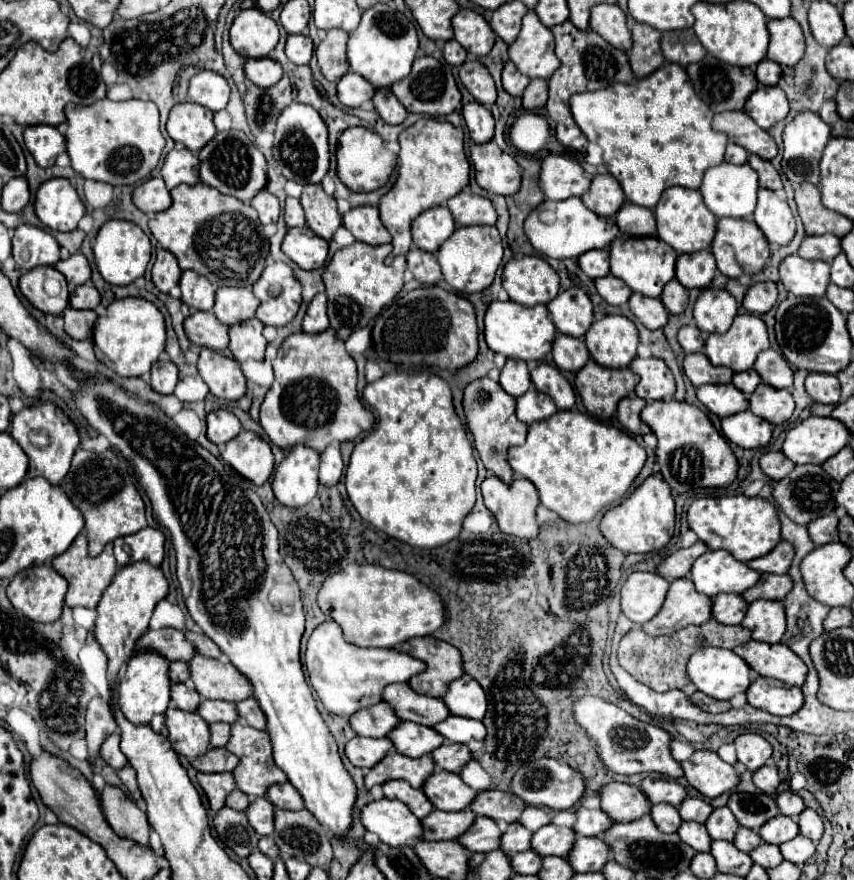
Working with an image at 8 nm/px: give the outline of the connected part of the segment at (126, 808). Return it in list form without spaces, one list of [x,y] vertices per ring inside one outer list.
[[[106,783],[100,793],[100,805],[104,809],[106,821],[116,835],[124,839],[134,839],[140,845],[148,845],[148,817],[122,789]]]

